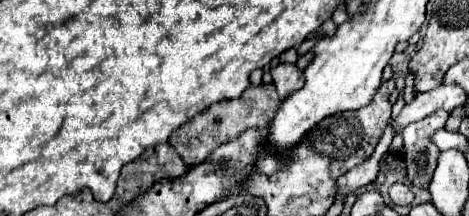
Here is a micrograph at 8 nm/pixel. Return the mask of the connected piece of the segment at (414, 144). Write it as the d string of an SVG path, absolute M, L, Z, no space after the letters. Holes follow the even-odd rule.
M438 110L436 114L428 116L420 122L408 124L408 128L404 128L404 132L402 132L404 148L406 148L408 180L416 188L428 188L428 184L432 180L440 150L428 138L436 130L444 128L446 120L448 120L448 112ZM412 172L414 172L414 178L412 178Z

